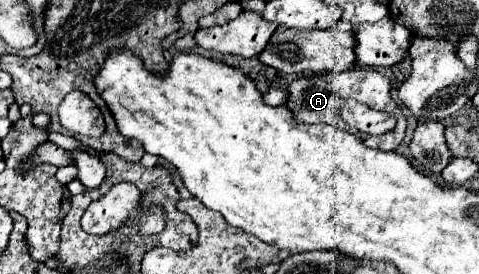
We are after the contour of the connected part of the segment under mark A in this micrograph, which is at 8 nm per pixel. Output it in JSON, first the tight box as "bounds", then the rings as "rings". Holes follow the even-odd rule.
{"bounds":[284,70,406,150],"rings":[[[348,70],[348,72],[312,74],[308,78],[300,78],[300,80],[290,84],[288,100],[286,100],[284,106],[292,112],[292,116],[298,122],[304,122],[304,124],[326,122],[326,124],[348,130],[346,122],[340,116],[340,108],[348,98],[352,98],[356,102],[362,102],[362,104],[370,106],[372,110],[382,110],[382,112],[396,118],[396,128],[390,130],[388,134],[380,136],[380,150],[396,150],[396,146],[402,142],[404,132],[406,132],[406,118],[404,118],[400,106],[390,98],[390,80],[386,76],[382,76],[380,72],[374,72],[374,70]],[[300,84],[304,84],[304,86],[300,88]]]}

